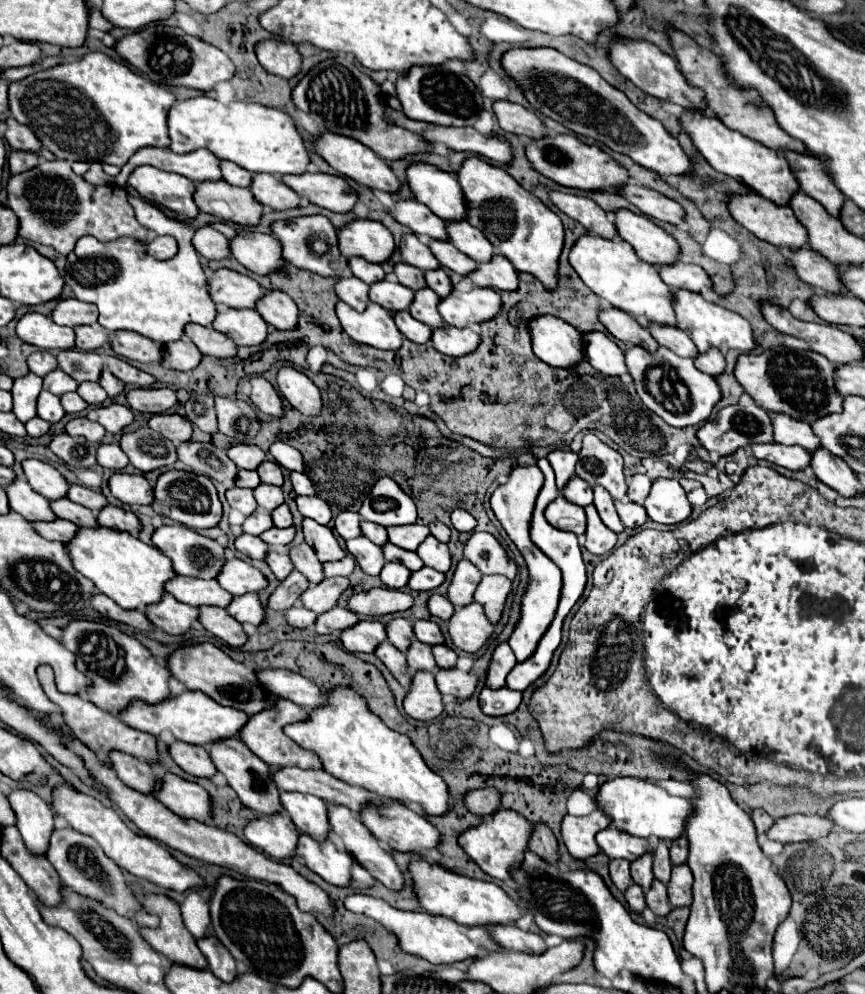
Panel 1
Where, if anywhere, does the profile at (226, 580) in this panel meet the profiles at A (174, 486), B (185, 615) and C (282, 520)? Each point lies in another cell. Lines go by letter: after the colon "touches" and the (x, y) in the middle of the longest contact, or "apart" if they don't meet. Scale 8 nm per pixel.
A: apart
B: apart
C: apart

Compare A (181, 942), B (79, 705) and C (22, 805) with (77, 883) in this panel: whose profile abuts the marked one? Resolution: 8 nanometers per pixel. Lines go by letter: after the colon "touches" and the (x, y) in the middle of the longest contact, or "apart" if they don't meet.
A: touches (148, 913)
B: apart
C: touches (49, 840)

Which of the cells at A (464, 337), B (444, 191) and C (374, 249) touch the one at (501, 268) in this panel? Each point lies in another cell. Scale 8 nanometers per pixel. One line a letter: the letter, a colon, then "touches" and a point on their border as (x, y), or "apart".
A: apart
B: apart
C: apart

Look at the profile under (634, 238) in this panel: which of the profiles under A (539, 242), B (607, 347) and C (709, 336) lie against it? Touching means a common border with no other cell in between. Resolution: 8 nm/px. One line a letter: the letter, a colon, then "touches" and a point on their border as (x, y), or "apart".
A: apart
B: apart
C: apart

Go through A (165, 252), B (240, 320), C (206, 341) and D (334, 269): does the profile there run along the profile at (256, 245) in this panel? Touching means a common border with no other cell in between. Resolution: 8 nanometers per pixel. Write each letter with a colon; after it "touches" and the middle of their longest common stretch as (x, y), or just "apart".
A: apart
B: apart
C: apart
D: touches (280, 247)

